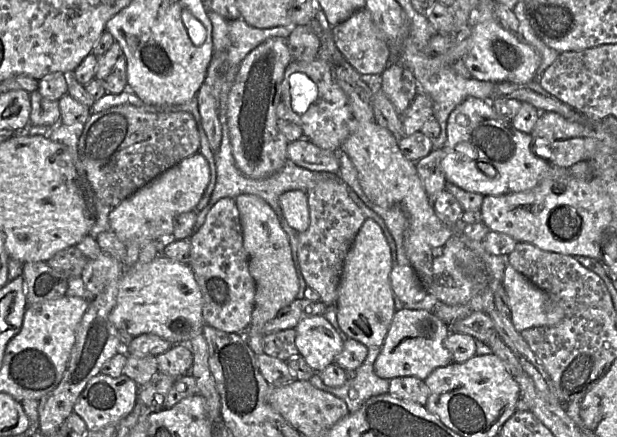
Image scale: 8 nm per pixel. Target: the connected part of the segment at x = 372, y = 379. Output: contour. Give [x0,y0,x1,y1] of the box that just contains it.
[310,347,389,413]

